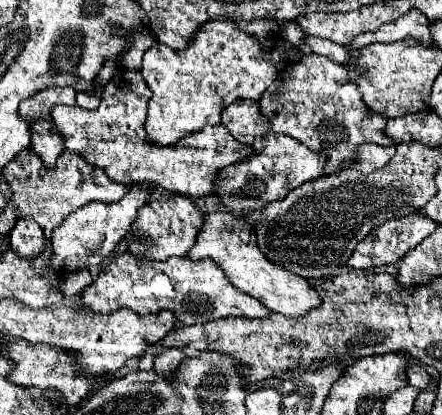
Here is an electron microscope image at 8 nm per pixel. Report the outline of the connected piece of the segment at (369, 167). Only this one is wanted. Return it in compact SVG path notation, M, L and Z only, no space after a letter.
M364 143L360 147L360 153L354 161L354 167L362 173L372 173L380 167L384 167L396 153L396 147L390 145L390 147L380 147L380 145L374 145L374 143Z

